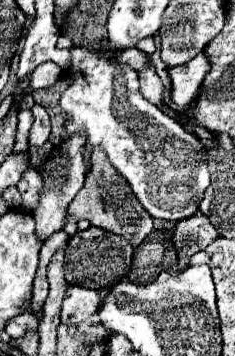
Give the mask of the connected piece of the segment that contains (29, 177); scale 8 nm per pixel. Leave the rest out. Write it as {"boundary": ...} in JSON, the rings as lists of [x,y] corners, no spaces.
{"boundary":[[[27,167],[25,173],[23,173],[23,177],[21,177],[19,183],[17,183],[17,189],[19,189],[21,197],[23,197],[23,207],[33,209],[33,207],[37,205],[39,193],[41,193],[41,189],[43,189],[39,173],[37,173],[33,167]]]}

